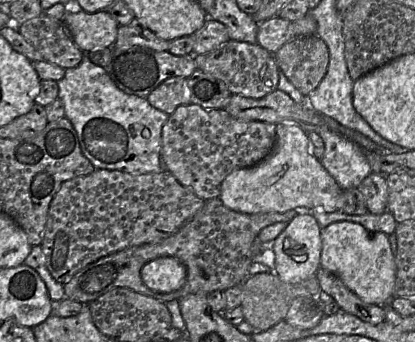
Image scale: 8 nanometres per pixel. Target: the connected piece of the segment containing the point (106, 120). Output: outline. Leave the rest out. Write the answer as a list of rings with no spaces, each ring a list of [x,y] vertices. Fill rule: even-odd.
[[[84,52],[80,64],[66,69],[64,77],[57,82],[58,98],[64,103],[65,117],[71,121],[77,133],[82,153],[95,169],[119,170],[133,175],[162,171],[161,132],[169,114],[151,106],[144,97],[120,90],[105,68],[94,64],[88,58],[87,52]]]

